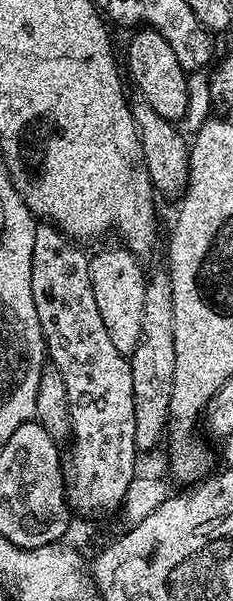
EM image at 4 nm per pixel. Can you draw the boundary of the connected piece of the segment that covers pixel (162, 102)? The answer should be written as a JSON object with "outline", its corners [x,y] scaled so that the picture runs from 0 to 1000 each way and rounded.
{"outline":[[[601,45],[562,53],[567,67],[549,72],[549,111],[541,105],[541,125],[575,143],[601,150],[597,163],[678,195],[712,195],[742,201],[773,196],[807,185],[807,131],[811,120],[764,108],[764,95],[747,95],[747,82],[695,62],[695,55],[652,50],[644,45]]]}

